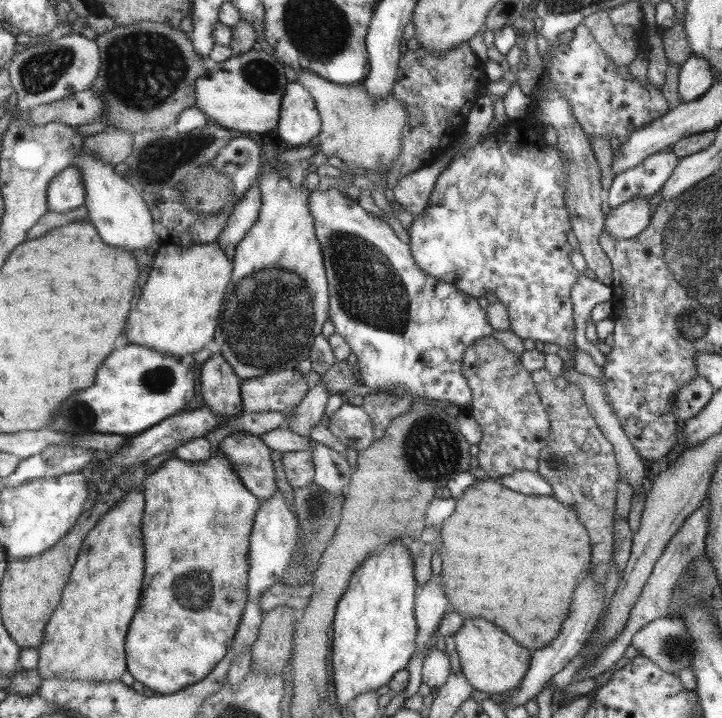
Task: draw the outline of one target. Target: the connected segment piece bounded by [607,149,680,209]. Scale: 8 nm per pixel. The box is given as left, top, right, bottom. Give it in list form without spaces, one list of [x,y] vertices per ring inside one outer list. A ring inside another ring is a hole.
[[[669,149],[653,153],[639,165],[617,174],[607,189],[610,209],[632,198],[649,198],[665,184],[680,158]]]

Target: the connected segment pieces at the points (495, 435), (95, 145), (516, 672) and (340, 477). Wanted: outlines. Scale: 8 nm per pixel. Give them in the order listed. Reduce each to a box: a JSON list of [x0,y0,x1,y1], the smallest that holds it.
[[461,335,550,480],[83,129,133,165],[453,620,532,698],[310,441,353,495]]

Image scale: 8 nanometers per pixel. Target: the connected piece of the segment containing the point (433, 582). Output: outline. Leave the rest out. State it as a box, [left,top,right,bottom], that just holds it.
[413,578,448,651]

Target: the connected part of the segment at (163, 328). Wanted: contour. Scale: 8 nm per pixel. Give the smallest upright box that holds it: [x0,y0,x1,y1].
[127,242,233,358]

